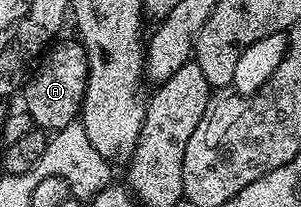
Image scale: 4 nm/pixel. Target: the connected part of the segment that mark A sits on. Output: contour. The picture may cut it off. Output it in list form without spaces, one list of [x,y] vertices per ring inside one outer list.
[[[68,38],[54,43],[40,57],[36,67],[32,69],[33,77],[25,88],[24,111],[28,112],[34,125],[41,130],[56,130],[74,123],[81,115],[81,103],[85,101],[89,77],[87,54],[80,39]]]

